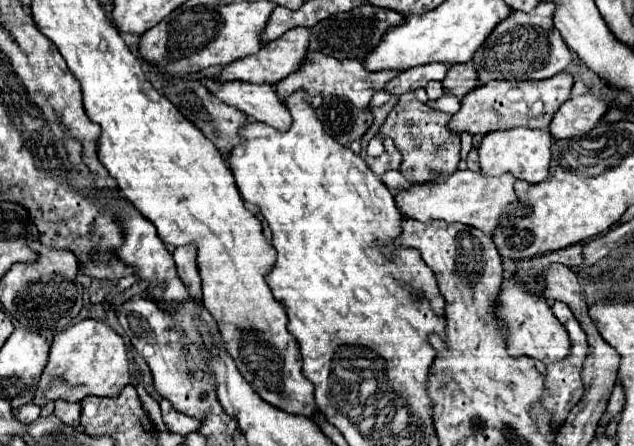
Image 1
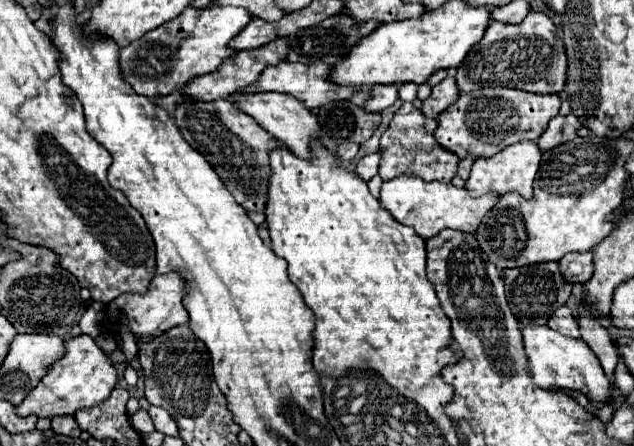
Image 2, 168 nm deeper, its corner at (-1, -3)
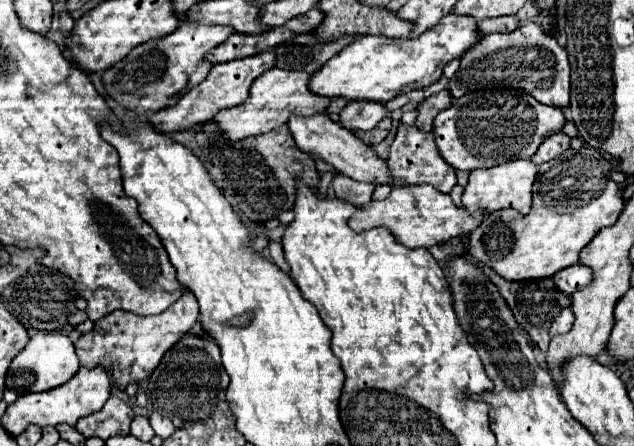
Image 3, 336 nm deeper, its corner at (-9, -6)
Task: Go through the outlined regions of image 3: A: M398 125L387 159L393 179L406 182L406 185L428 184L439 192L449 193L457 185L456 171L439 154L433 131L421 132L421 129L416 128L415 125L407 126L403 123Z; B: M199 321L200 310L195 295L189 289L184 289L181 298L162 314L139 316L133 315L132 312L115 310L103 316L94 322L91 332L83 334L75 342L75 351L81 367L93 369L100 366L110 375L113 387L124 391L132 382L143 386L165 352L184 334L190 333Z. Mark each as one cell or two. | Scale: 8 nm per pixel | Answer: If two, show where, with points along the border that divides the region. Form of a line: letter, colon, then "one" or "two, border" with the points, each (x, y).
A: one
B: one

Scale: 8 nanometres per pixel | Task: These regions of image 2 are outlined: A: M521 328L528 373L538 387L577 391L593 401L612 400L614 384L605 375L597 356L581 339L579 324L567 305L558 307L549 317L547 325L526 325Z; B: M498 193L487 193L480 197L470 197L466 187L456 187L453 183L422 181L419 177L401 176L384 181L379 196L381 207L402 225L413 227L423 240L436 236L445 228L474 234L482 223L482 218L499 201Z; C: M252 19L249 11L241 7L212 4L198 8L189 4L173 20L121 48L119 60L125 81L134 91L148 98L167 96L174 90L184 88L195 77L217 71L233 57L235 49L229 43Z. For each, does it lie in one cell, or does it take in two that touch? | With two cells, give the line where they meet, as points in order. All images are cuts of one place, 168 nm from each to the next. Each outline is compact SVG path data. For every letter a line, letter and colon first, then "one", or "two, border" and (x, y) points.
A: two, border (547, 326), (567, 336), (580, 338)
B: one
C: one

